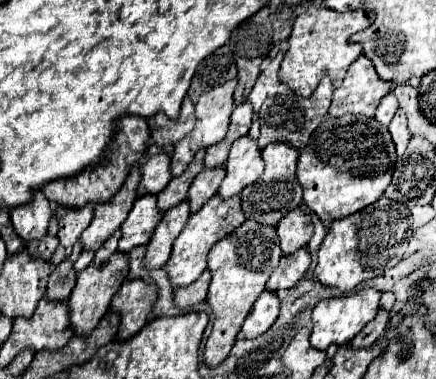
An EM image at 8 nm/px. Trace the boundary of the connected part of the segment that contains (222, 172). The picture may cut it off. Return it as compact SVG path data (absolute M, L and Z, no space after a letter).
M212 167L212 169L204 169L200 171L188 191L188 199L190 199L190 211L196 213L212 195L218 193L218 187L222 183L222 179L226 177L226 167Z

